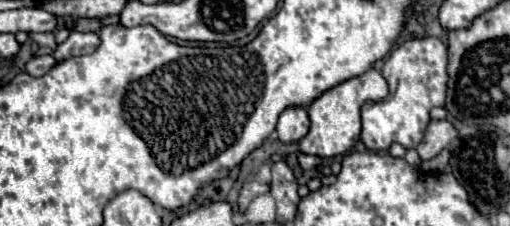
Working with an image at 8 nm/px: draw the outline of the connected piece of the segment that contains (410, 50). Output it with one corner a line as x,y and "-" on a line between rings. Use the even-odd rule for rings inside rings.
433,36
407,40
389,54
381,72
389,84
389,96
379,102
365,102
361,106
361,118
363,118
361,142
375,152
385,152
391,146
391,142
399,142
405,148
417,148
429,124
429,110
433,106
445,106
447,100
447,46
441,38

